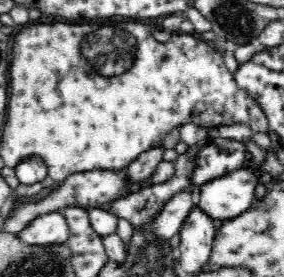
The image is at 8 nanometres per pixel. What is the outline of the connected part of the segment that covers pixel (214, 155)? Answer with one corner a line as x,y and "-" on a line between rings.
207,138
194,159
192,174
188,177
192,185
203,185
211,179
223,177
231,171
243,169
245,144
233,139

